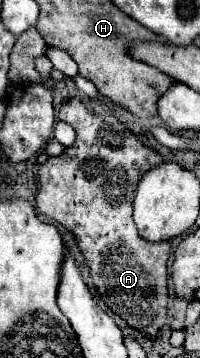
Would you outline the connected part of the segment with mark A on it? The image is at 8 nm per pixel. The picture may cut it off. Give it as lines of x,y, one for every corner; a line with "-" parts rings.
68,99
58,111
58,119
66,121
76,129
76,141
72,147
64,149
64,153
60,153
58,157
50,157
46,163
40,165
42,189
36,195
36,209
74,233
78,247
90,267
92,283
102,301
112,309
112,313
120,315
128,327
142,331
148,339
158,339
168,315
166,261
170,253
170,243
152,243
138,235
132,219
132,201
142,175
152,167
160,165
162,157
156,151
144,147
136,139
136,135
126,131
124,125
112,115
90,113
80,99

